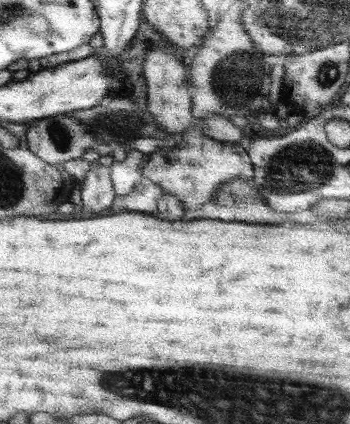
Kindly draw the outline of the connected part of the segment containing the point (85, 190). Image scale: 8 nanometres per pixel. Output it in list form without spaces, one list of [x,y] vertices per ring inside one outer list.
[[[94,164],[80,188],[84,211],[102,215],[104,209],[112,207],[117,196],[113,186],[111,166]]]

